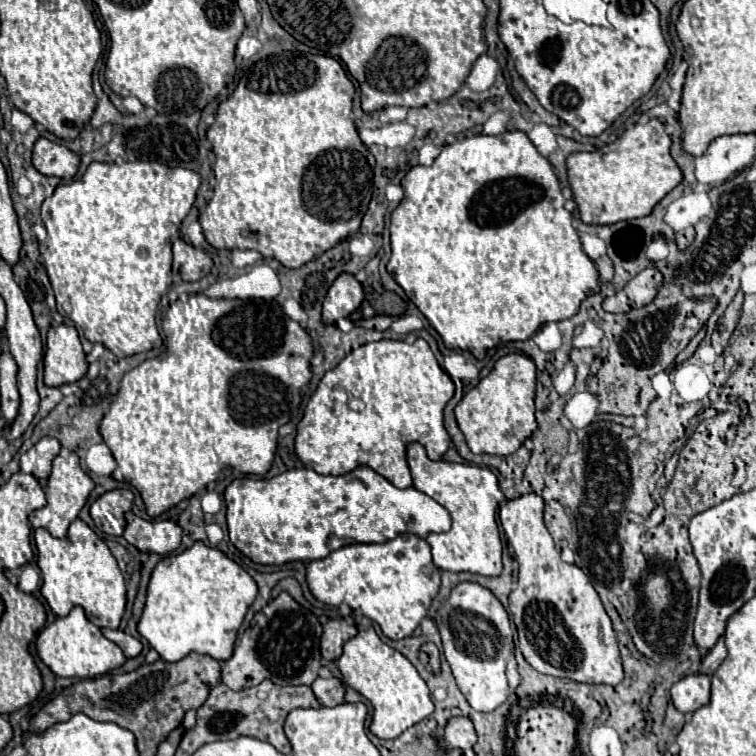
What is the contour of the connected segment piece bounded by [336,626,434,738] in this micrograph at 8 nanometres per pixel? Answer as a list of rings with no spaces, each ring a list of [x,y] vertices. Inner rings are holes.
[[[372,626],[360,630],[354,638],[350,638],[350,642],[346,642],[342,656],[336,660],[336,666],[342,672],[344,682],[370,700],[374,708],[370,732],[378,738],[398,738],[406,728],[430,716],[434,710],[426,682],[420,678],[414,666],[402,658],[400,652],[378,638]]]

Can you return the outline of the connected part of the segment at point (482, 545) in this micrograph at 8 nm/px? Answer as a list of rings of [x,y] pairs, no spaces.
[[[408,446],[408,466],[414,478],[414,488],[434,498],[452,516],[452,528],[442,534],[428,534],[426,542],[432,548],[434,564],[450,572],[476,572],[482,576],[498,576],[502,572],[502,544],[496,524],[498,504],[504,494],[498,488],[498,478],[492,470],[474,464],[454,464],[446,460],[432,462],[424,446]]]

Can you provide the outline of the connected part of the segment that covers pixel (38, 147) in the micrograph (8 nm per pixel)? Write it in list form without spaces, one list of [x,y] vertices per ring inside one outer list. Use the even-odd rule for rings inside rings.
[[[38,138],[34,144],[34,150],[32,150],[32,164],[44,176],[72,180],[78,170],[80,156],[70,152],[66,146],[58,144],[58,142]]]

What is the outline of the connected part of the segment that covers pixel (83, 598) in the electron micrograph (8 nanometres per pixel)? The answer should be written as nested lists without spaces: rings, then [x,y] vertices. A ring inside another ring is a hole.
[[[80,518],[68,528],[68,538],[54,538],[48,530],[34,532],[38,566],[42,570],[42,596],[56,616],[66,616],[72,606],[82,606],[86,618],[98,628],[118,628],[126,608],[126,584],[116,558],[104,540]]]

